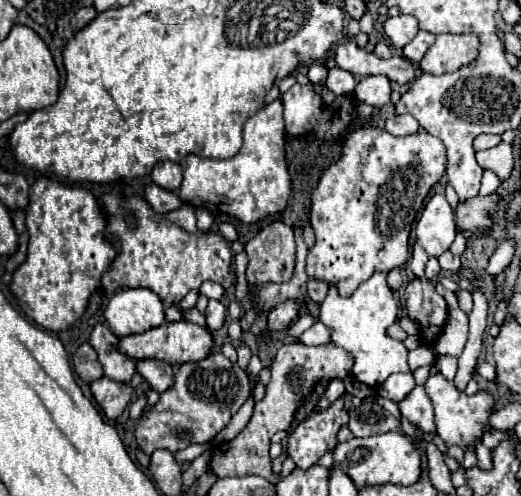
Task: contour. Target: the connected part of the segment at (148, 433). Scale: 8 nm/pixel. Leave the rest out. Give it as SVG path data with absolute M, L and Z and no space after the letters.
M221 351L197 363L183 363L175 373L175 383L171 389L159 395L157 405L149 407L137 423L137 445L151 455L155 449L169 449L171 453L189 447L191 443L203 445L231 421L231 417L241 409L241 405L251 395L251 383L247 371L237 363L231 363Z

